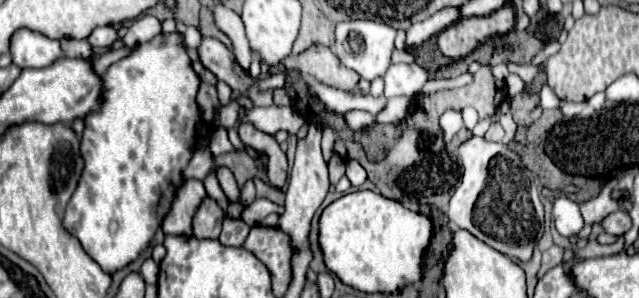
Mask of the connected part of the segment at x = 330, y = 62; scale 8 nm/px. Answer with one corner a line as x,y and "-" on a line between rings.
312,44
300,54
290,54
284,60
284,66
286,70
298,70
300,74
312,76
326,86
340,88
344,92
352,92
360,80
360,76
346,68
330,48
320,44

